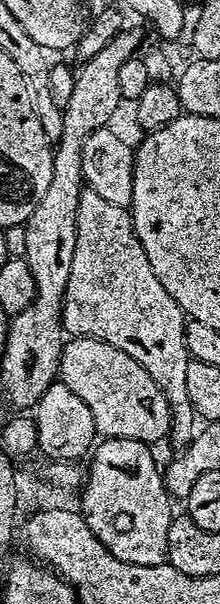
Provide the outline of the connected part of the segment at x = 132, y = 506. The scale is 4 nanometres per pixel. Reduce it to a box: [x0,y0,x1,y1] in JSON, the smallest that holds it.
[81,439,173,565]

